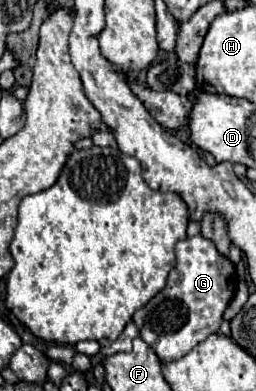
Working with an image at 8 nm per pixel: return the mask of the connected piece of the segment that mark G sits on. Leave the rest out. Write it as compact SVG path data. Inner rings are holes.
M201 234L177 242L175 254L177 264L167 278L167 286L133 316L141 338L153 348L161 362L181 358L207 336L217 332L223 320L223 310L231 302L237 286L235 266L215 250L211 240Z

